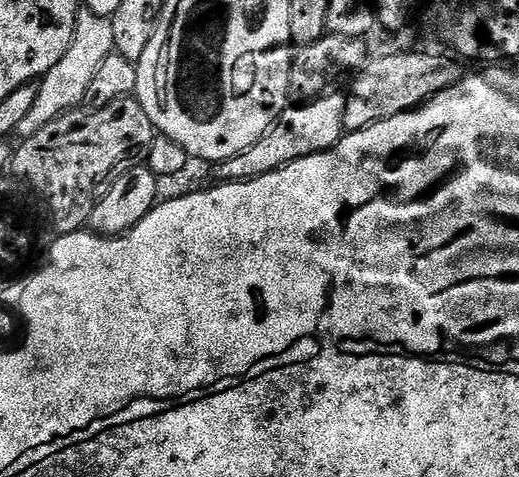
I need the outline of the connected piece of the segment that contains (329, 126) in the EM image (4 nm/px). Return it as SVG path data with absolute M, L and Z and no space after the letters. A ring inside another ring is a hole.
M331 90L316 100L302 102L297 106L287 106L279 114L274 127L266 131L264 138L260 138L248 150L236 154L232 158L217 161L213 165L215 176L213 179L218 182L251 180L277 168L288 166L300 158L308 158L312 154L320 154L330 148L335 148L346 132L344 126L345 105L346 96L343 93L338 93L338 90Z

